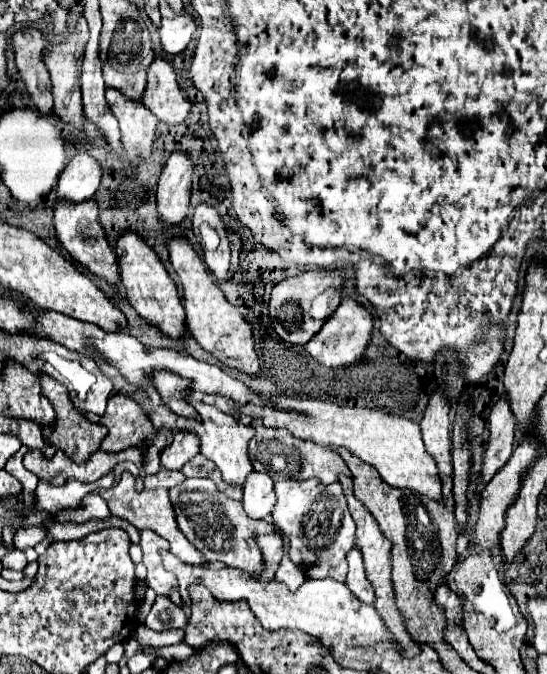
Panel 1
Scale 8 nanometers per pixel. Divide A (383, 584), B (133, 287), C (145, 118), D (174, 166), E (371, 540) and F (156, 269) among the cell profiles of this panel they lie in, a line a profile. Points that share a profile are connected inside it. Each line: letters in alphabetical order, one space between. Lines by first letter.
A E
B F
C
D

